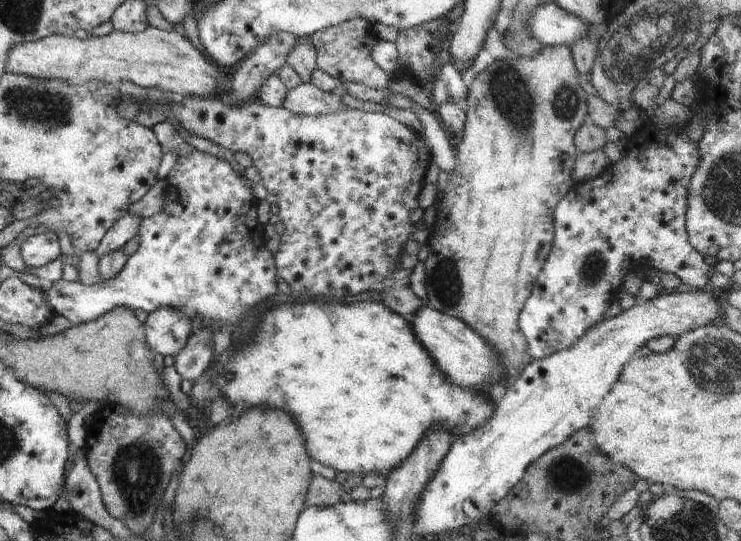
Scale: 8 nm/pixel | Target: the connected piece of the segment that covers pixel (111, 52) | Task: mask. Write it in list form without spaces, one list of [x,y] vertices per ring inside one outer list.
[[[148,25],[139,31],[114,29],[103,36],[93,36],[79,39],[71,36],[46,36],[36,42],[20,42],[16,44],[6,62],[5,70],[8,73],[20,73],[30,78],[42,78],[42,80],[64,80],[68,84],[86,84],[86,82],[108,83],[117,87],[122,80],[126,80],[143,88],[157,88],[164,92],[176,92],[183,97],[192,96],[208,98],[219,87],[224,78],[216,65],[209,57],[203,56],[189,39],[175,31],[160,30]]]

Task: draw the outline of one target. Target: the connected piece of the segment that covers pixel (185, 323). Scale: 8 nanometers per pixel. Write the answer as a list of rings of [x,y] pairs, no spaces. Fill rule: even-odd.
[[[160,306],[143,322],[146,344],[158,355],[178,356],[192,332],[192,321],[176,308]]]

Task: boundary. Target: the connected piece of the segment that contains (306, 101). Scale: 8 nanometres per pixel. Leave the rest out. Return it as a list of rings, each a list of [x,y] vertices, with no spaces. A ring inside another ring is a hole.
[[[301,82],[296,88],[288,90],[281,106],[294,114],[306,116],[334,114],[348,108],[342,102],[341,96],[320,90],[309,82]]]

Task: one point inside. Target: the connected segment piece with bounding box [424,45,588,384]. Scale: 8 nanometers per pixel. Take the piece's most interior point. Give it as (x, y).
(490, 238)

